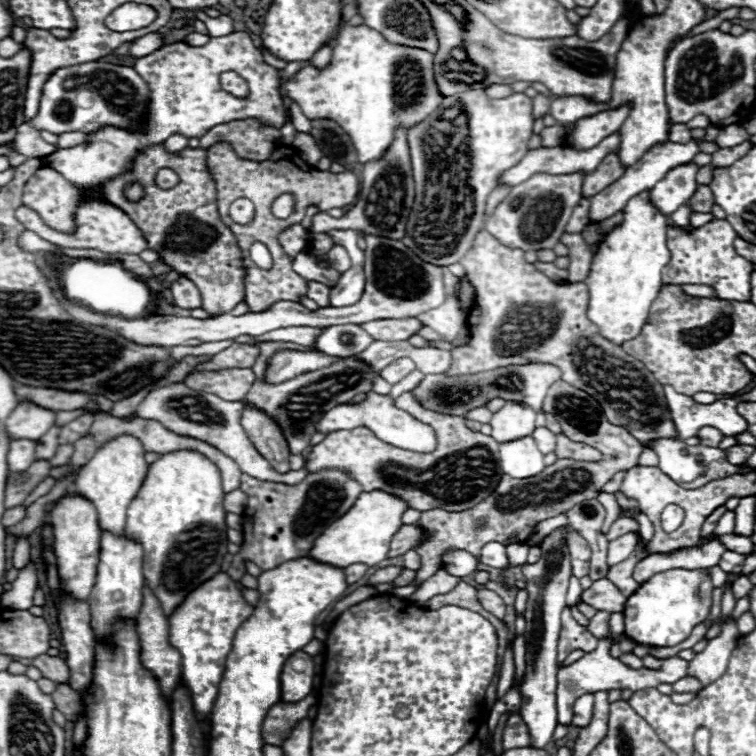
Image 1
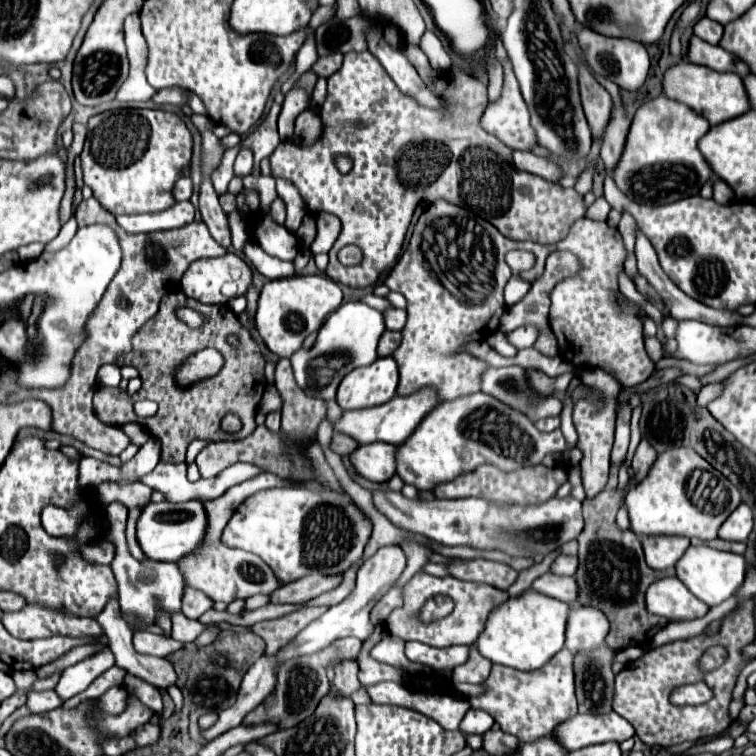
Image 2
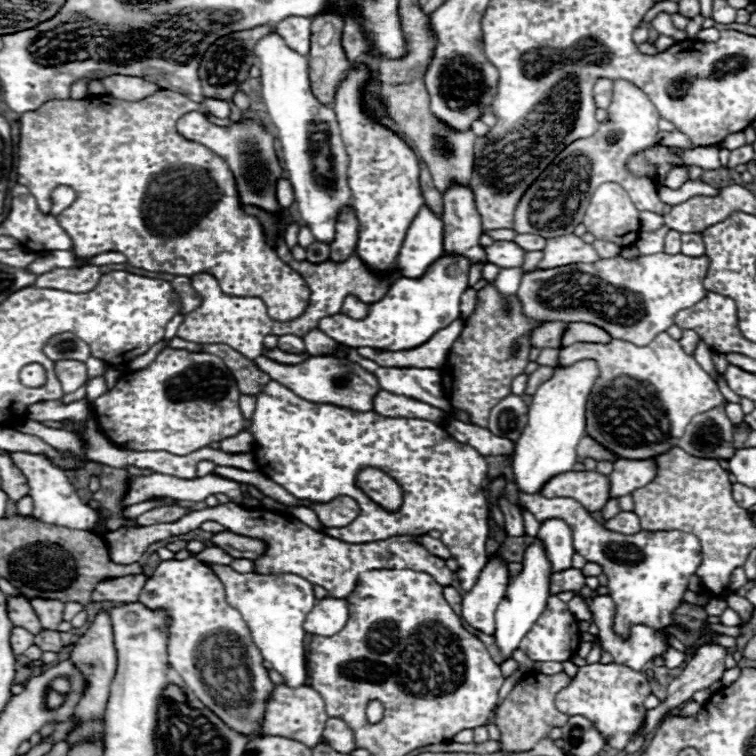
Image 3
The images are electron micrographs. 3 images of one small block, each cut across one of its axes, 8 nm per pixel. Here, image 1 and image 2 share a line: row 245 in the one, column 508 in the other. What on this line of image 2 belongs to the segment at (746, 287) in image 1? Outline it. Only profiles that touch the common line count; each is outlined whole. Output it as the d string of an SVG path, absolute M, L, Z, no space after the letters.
M566 648L558 652L558 656L554 656L554 660L546 664L546 668L538 668L534 672L520 672L494 664L484 684L488 686L488 692L478 698L472 698L470 706L490 712L504 732L516 736L522 742L536 740L538 736L552 732L558 724L578 712L574 694L574 654L566 652Z

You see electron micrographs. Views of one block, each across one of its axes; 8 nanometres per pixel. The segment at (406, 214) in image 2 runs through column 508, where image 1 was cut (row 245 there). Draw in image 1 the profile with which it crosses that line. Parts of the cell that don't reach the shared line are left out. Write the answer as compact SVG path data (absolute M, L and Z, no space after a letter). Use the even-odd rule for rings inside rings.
M150 146L138 154L134 166L134 172L118 176L104 186L106 198L128 212L136 226L144 230L142 234L148 240L148 248L156 250L164 264L192 278L202 294L204 310L212 316L230 312L244 300L244 264L234 234L218 216L216 186L206 166L206 150L184 148L178 154L168 154L164 146ZM160 168L172 168L180 182L170 190L158 188L154 176ZM132 182L140 182L144 188L144 196L138 202L130 202L124 196L126 184Z

